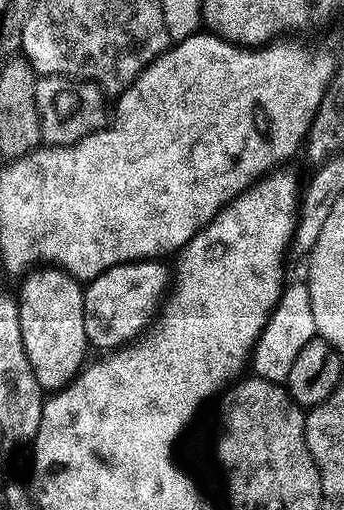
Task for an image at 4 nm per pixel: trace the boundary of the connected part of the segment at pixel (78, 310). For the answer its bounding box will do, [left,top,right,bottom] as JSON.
[17,264,89,392]

